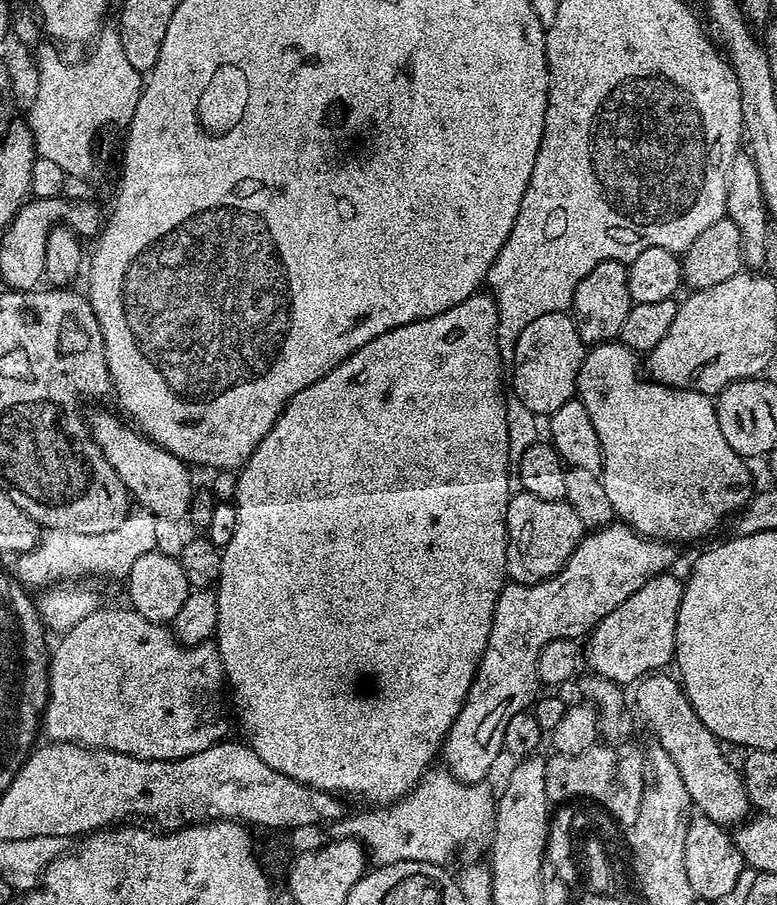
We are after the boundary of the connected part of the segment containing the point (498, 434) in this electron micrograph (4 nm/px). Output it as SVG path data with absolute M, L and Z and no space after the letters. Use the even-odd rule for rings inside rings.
M477 294L458 302L450 310L442 314L434 314L425 320L415 320L406 326L398 326L362 346L350 358L346 358L330 374L326 374L318 382L306 386L298 394L294 394L292 401L282 410L282 414L274 422L270 434L262 438L262 442L250 454L243 468L239 469L236 480L236 497L234 503L238 514L238 527L234 529L234 538L222 549L220 554L220 578L214 591L218 598L218 626L214 643L220 652L220 661L224 667L224 679L230 689L230 700L236 703L236 712L240 715L240 728L244 731L243 739L248 747L278 774L286 774L286 778L294 778L311 788L323 792L335 792L348 796L361 796L368 806L387 806L395 804L403 796L408 795L426 773L433 767L432 759L437 759L441 751L446 734L450 726L458 718L464 705L466 694L472 685L476 667L480 664L482 654L488 645L490 630L494 622L494 608L498 602L498 594L508 580L506 570L506 546L508 545L508 531L506 530L506 510L508 499L514 494L514 480L508 477L508 427L506 426L506 406L509 401L500 389L500 363L502 357L500 347L496 341L496 327L498 326L498 310L495 299L491 295Z

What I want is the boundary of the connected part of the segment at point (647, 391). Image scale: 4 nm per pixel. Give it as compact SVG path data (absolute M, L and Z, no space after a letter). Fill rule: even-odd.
M605 342L589 347L584 354L584 361L580 367L580 373L576 379L576 390L579 399L584 401L586 410L590 414L590 422L594 422L594 430L598 430L600 445L604 451L604 466L602 479L606 486L606 495L610 502L614 502L614 510L617 517L628 527L634 529L640 536L646 536L654 540L671 542L673 545L688 544L691 540L704 540L724 519L740 511L754 495L752 488L752 476L748 473L745 457L740 456L734 450L730 450L730 442L726 442L722 430L718 430L718 414L713 397L706 396L702 392L686 390L685 388L671 388L665 384L657 384L651 378L639 376L642 372L642 364L638 361L637 353L629 350L626 345L619 342Z

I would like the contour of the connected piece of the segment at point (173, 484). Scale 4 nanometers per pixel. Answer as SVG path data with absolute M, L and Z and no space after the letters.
M96 412L92 417L87 417L86 423L94 442L98 442L102 454L106 454L106 462L114 466L114 474L122 478L129 497L139 507L152 512L161 520L180 522L187 517L194 491L192 476L188 473L191 472L189 465L179 460L173 452L152 443L135 427L127 423L124 425L112 412Z

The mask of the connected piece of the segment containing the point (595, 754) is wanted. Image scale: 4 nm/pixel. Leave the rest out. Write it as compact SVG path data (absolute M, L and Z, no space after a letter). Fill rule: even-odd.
M598 742L590 750L573 756L552 754L546 760L546 794L552 802L572 802L575 796L586 796L604 809L608 815L631 826L638 818L638 806L646 787L646 752L633 742Z

